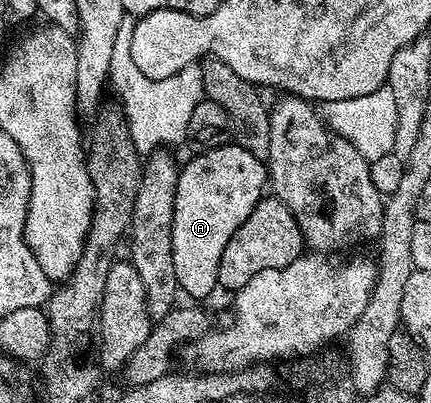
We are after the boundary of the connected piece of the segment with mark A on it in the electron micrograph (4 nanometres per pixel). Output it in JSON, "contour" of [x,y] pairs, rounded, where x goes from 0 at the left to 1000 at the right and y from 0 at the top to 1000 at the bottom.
{"contour":[[[550,357],[473,372],[448,387],[452,392],[434,412],[429,404],[413,427],[399,536],[399,658],[408,665],[415,722],[441,737],[434,742],[459,744],[450,739],[478,739],[494,720],[508,717],[510,635],[520,635],[520,613],[529,596],[538,596],[548,566],[585,536],[585,516],[594,516],[599,499],[613,489],[622,462],[622,412],[610,395],[585,387],[585,377]]]}

